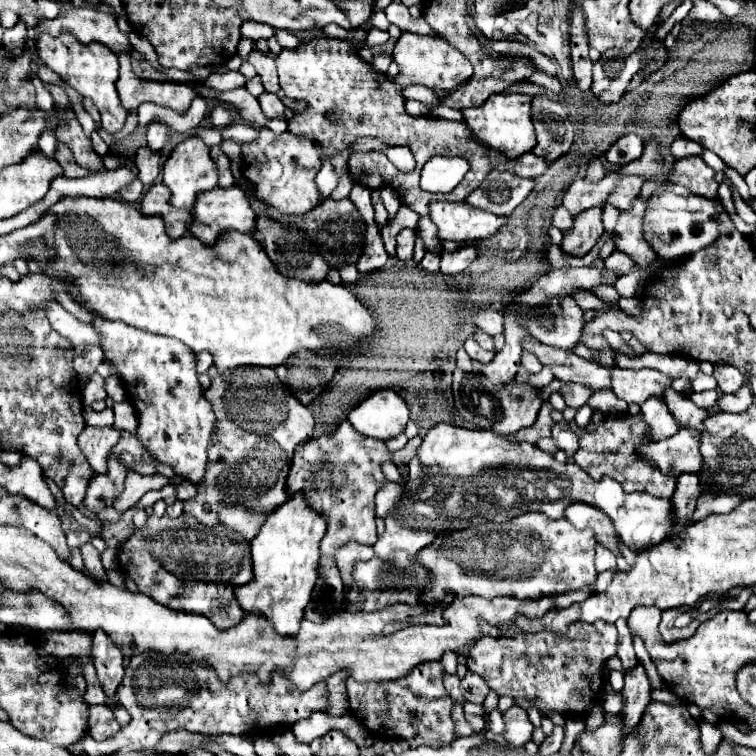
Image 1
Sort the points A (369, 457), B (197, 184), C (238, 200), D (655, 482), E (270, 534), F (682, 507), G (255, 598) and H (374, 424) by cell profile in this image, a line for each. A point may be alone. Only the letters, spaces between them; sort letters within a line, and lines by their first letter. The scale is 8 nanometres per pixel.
A
B
C
D
E G
F
H

